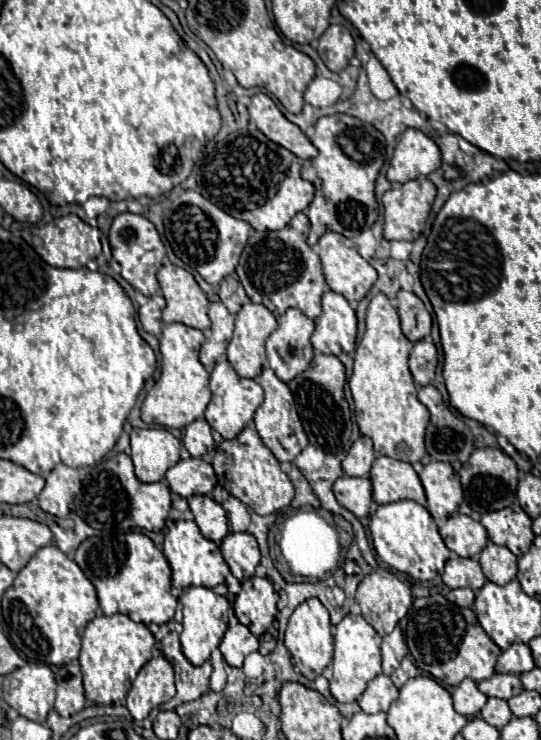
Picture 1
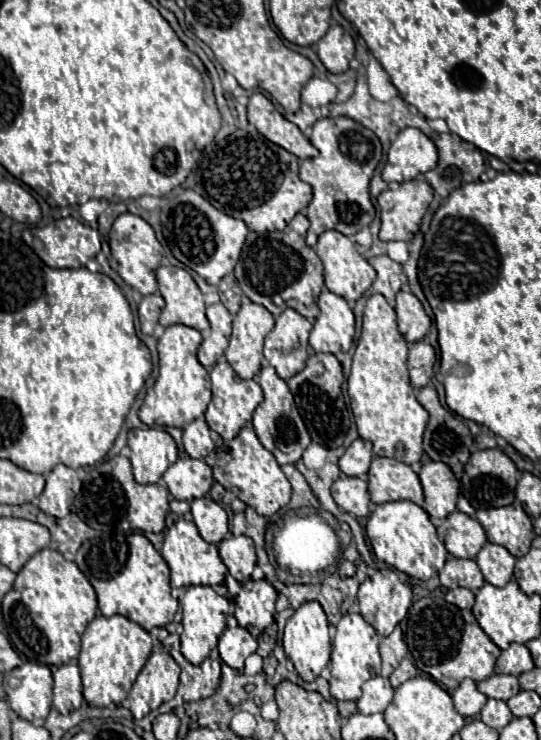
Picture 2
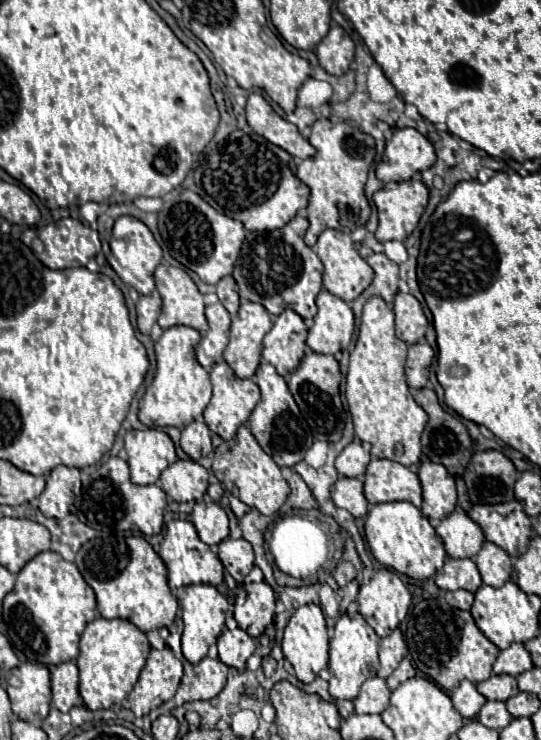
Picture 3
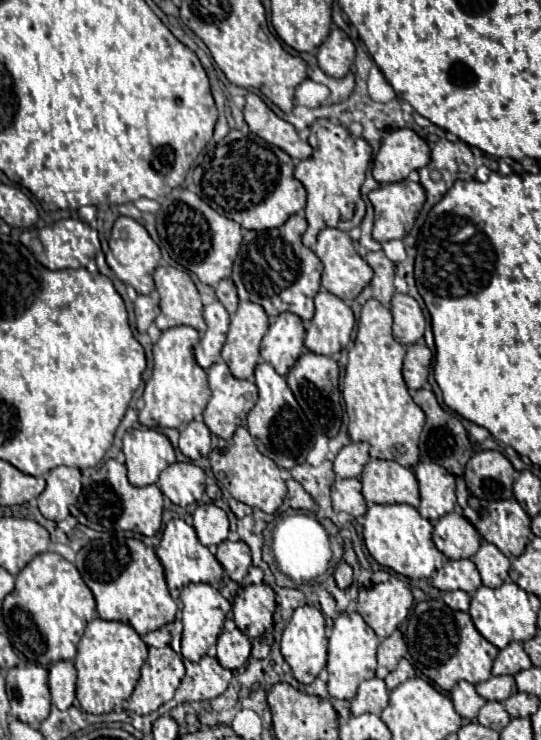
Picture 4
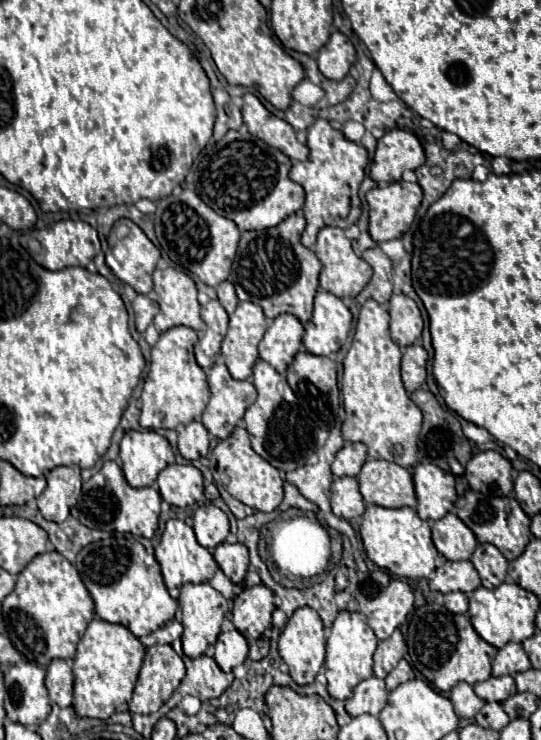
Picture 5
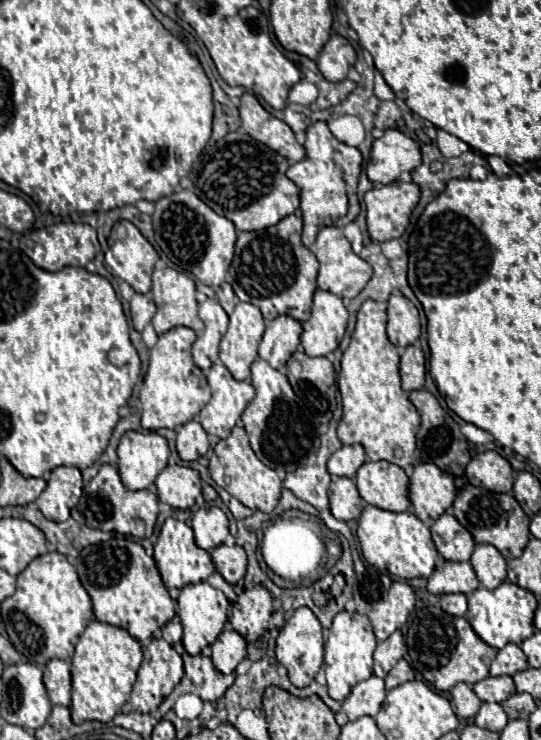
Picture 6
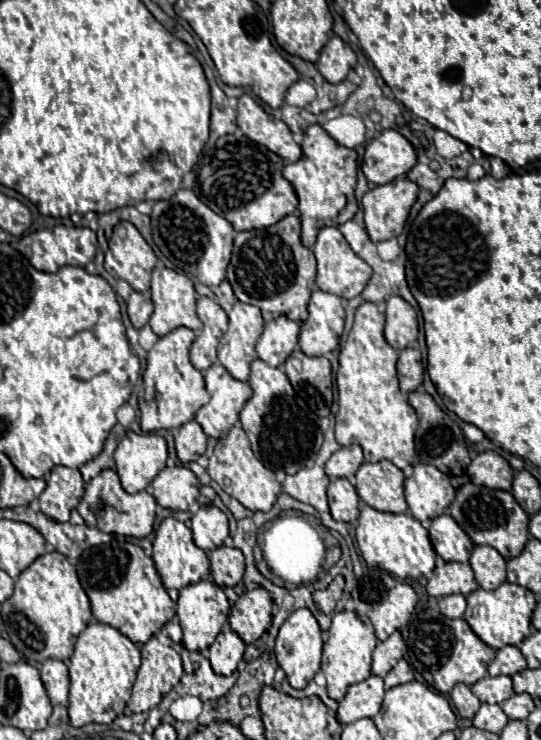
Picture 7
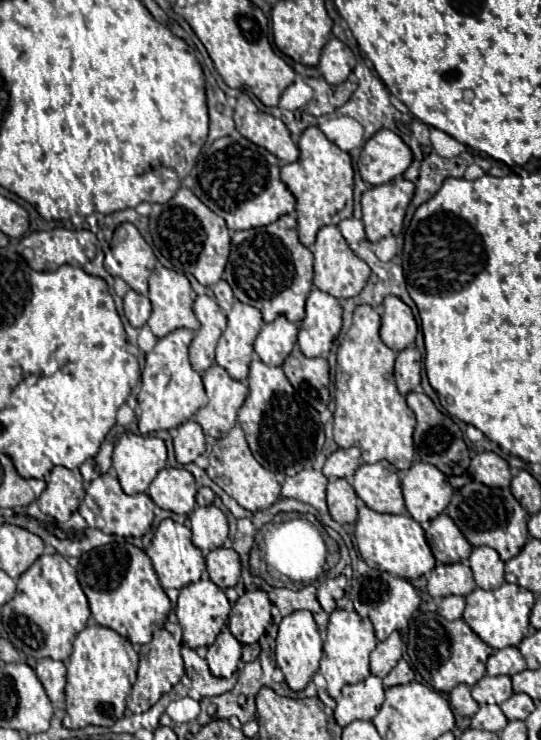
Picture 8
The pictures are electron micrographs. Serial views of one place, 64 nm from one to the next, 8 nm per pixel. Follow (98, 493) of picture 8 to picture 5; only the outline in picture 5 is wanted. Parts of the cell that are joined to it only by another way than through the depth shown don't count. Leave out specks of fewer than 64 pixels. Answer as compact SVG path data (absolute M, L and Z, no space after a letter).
M104 462L102 468L82 486L78 510L88 520L88 528L106 532L130 532L134 536L152 538L158 528L160 494L154 488L132 488L124 480L122 468L116 462Z

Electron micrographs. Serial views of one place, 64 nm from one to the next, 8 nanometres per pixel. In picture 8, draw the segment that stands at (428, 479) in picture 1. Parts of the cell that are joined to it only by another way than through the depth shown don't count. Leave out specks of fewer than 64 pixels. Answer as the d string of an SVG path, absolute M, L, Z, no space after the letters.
M416 462L402 478L402 492L408 514L424 524L444 512L452 498L452 486L448 478L432 464Z

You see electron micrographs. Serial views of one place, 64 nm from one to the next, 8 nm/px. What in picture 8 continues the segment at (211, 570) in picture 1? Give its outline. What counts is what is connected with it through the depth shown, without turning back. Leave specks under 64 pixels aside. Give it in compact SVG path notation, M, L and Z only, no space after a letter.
M162 520L160 522L160 526L154 532L152 544L148 546L146 554L152 560L152 566L154 566L156 576L158 576L158 580L160 580L164 590L170 590L170 588L178 588L180 590L186 584L198 582L202 572L204 572L204 568L206 568L202 552L192 544L190 528L186 528L182 524L176 524L174 520Z

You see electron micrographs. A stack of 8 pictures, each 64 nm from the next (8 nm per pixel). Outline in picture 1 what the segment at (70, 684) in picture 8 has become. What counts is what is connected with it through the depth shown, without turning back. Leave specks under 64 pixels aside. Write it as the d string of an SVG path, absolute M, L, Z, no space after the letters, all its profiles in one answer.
M124 614L96 616L90 620L82 634L82 652L78 658L84 676L86 698L94 704L114 704L124 700L140 668L152 658L154 644L156 640L152 632L144 624L138 624Z

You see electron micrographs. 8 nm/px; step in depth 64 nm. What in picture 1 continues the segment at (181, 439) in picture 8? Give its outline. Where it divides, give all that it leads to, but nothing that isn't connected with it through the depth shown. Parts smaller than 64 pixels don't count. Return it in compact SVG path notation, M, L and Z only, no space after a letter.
M204 418L194 420L184 428L182 444L194 458L202 458L214 450L214 440L212 440L212 428Z

